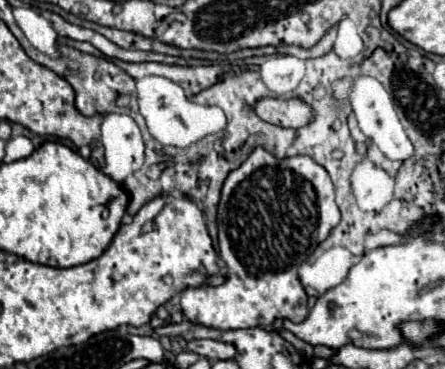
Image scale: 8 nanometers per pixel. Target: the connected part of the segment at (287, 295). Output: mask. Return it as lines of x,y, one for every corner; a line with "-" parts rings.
256,147
248,159
228,173
218,203
218,251
226,259
228,273
218,287
186,287
180,307
188,321
202,323
212,329
250,329
266,327
276,319
300,323
308,315
308,295
298,279
298,267
340,223
340,211
334,201
334,185
328,171
308,155
278,159
264,147

